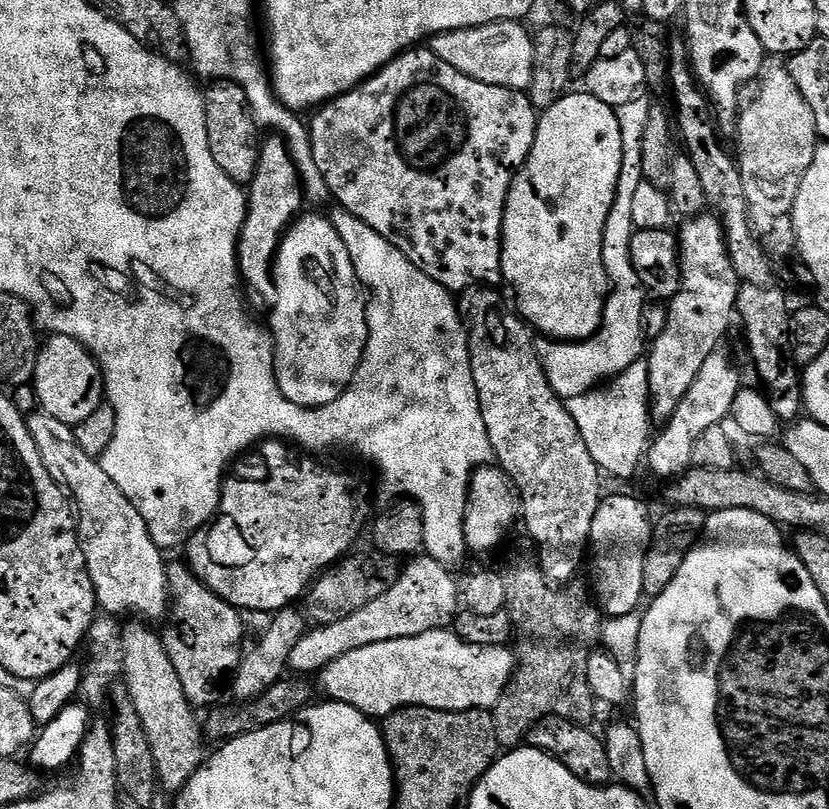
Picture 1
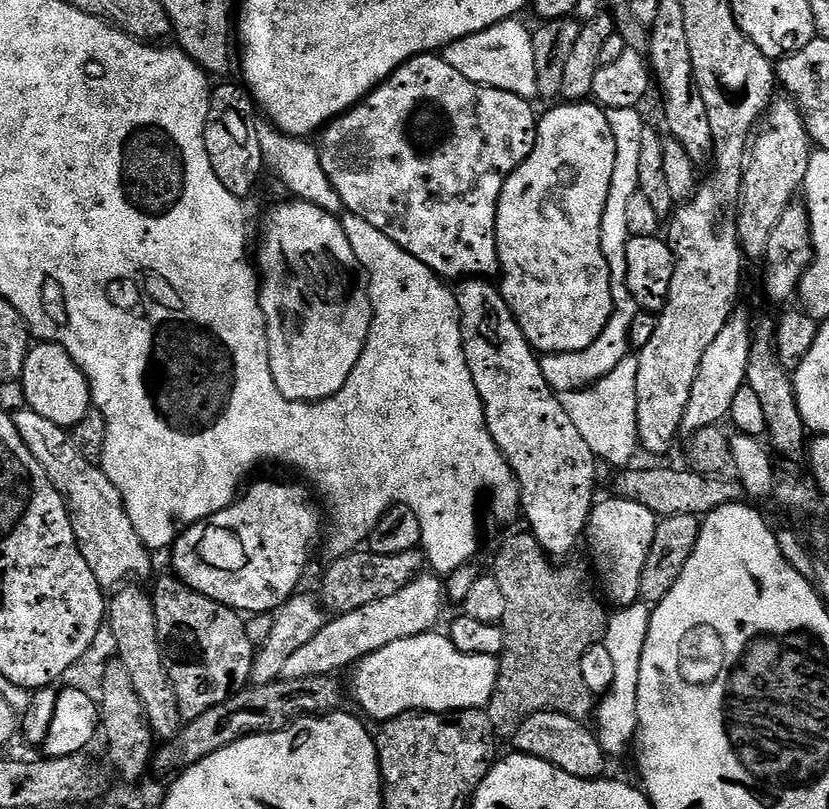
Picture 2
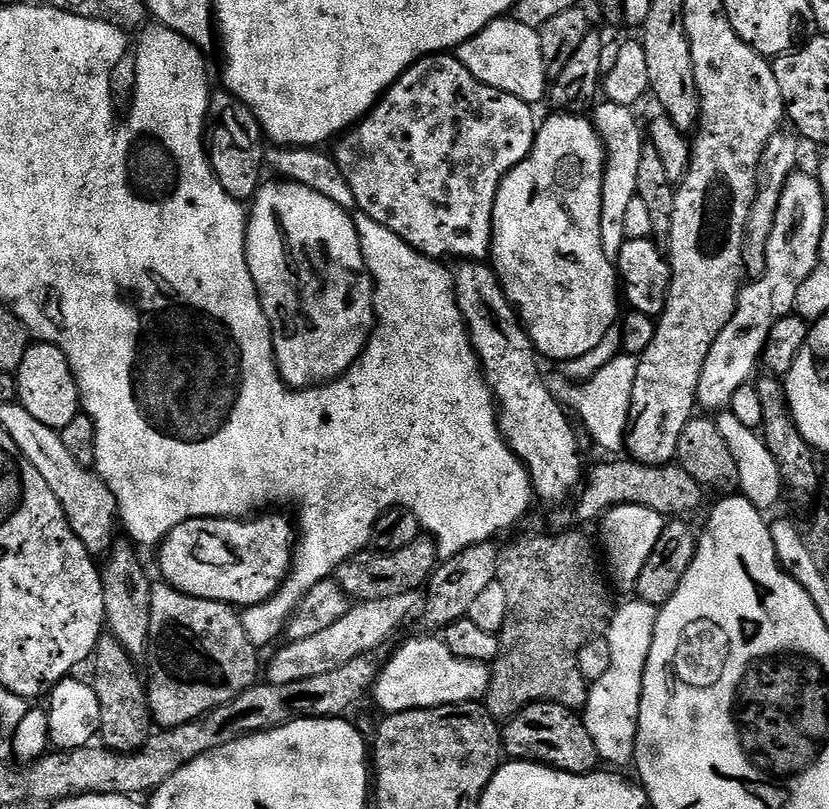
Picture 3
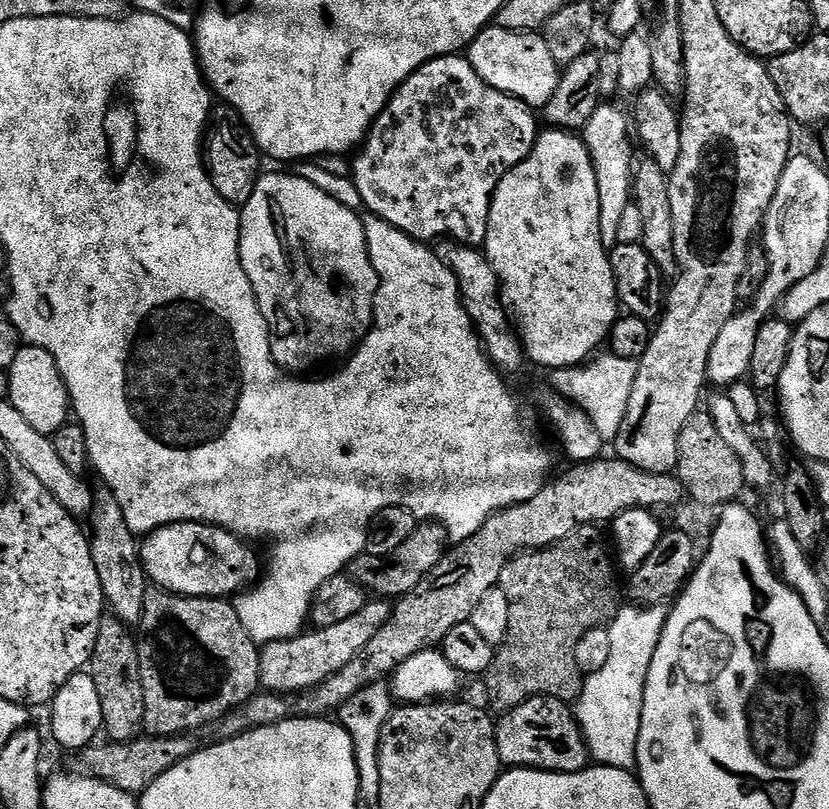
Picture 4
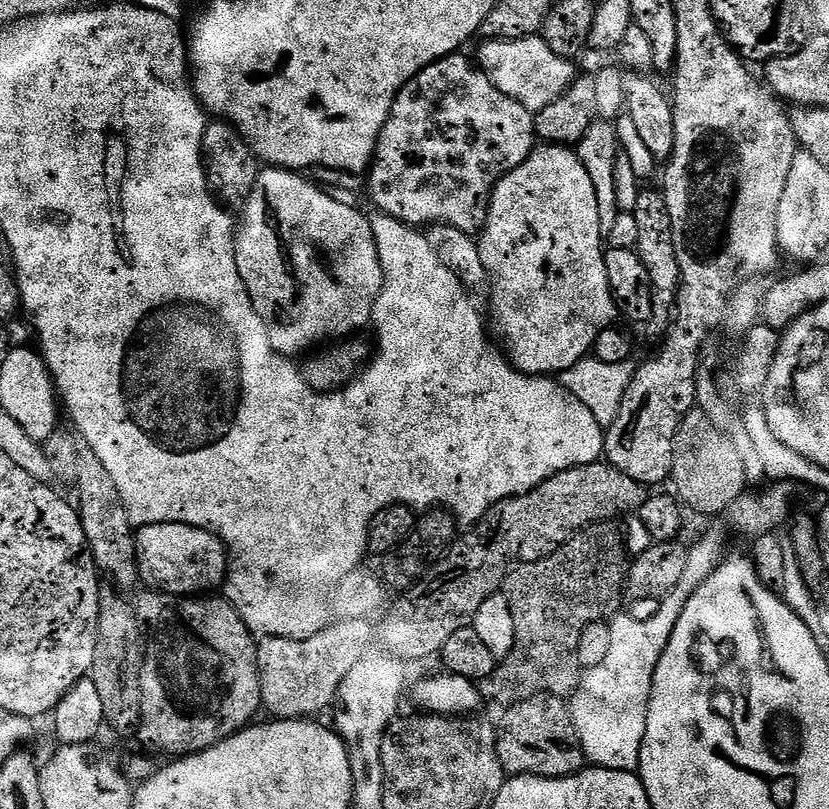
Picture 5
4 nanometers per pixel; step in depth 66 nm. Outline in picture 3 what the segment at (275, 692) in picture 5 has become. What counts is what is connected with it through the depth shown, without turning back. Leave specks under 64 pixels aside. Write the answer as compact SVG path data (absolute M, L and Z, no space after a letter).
M411 592L410 594L398 594L395 598L378 598L377 600L365 600L356 602L349 607L346 614L342 614L342 618L338 618L338 622L334 622L334 626L320 631L318 634L312 635L310 638L302 638L301 640L293 640L285 643L285 648L280 648L272 656L272 661L267 661L266 672L268 668L267 683L285 684L286 682L302 682L302 678L314 678L317 674L326 674L326 670L338 670L342 666L346 666L346 662L350 662L350 658L358 658L367 652L377 651L387 642L388 638L395 634L403 624L408 624L412 619L419 617L422 612L422 596L420 592Z

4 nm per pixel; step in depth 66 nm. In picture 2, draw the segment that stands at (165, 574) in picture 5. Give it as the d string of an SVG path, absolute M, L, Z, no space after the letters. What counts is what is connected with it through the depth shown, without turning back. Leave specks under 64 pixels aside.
M260 480L226 510L191 524L181 532L170 549L171 571L194 591L206 598L214 598L214 602L222 602L241 614L271 614L281 608L301 587L300 579L308 568L312 547L320 536L321 505L316 505L312 501L313 493L303 483L300 484Z

